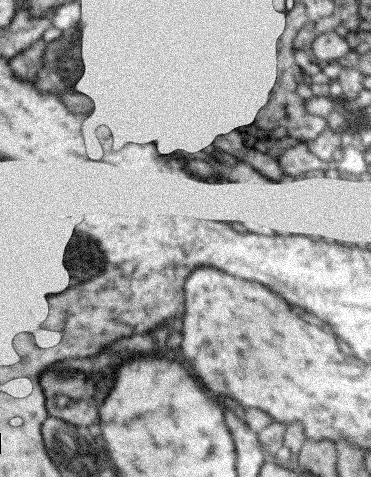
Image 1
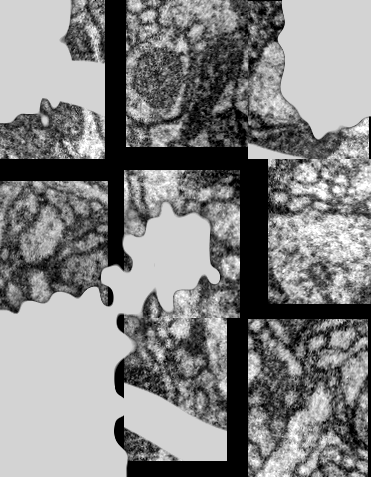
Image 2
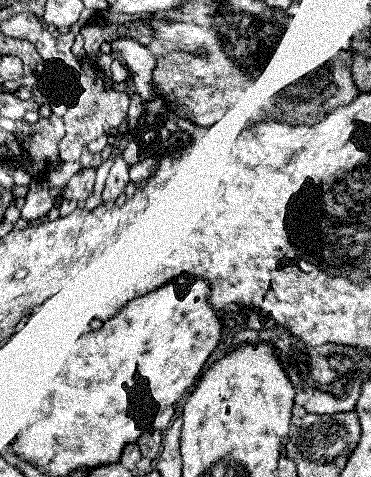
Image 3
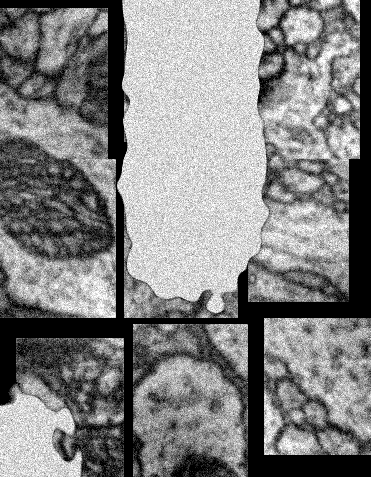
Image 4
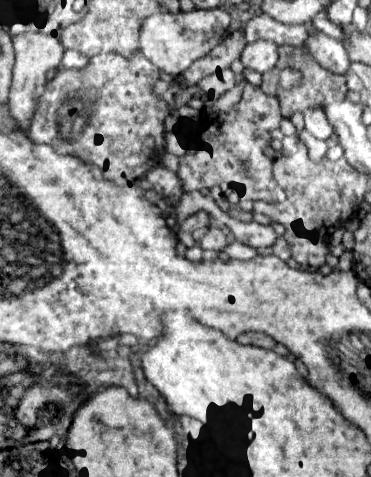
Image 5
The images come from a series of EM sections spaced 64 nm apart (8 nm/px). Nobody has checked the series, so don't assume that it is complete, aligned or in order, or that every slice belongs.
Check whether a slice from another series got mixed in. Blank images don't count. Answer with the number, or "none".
2

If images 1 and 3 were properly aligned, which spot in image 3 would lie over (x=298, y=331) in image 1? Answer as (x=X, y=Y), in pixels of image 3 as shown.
(x=94, y=341)

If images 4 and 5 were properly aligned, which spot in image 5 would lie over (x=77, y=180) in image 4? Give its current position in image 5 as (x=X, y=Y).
(x=35, y=216)

